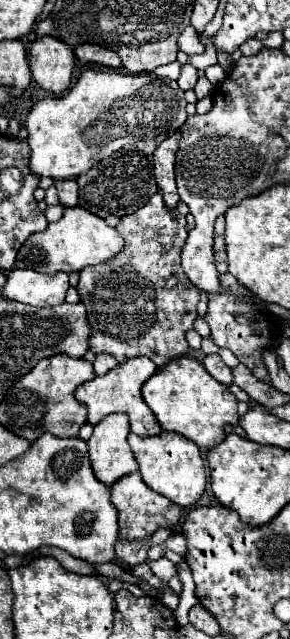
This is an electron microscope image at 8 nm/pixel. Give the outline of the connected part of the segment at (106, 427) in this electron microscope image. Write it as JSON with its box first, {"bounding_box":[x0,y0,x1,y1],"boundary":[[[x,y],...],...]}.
{"bounding_box":[88,413,138,485],"boundary":[[[122,413],[104,417],[88,439],[92,471],[104,485],[114,485],[124,475],[138,471],[128,445],[128,417]]]}

